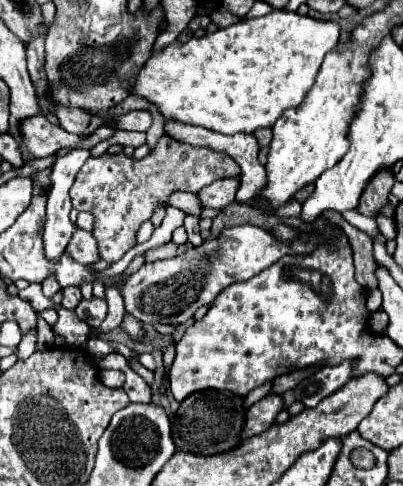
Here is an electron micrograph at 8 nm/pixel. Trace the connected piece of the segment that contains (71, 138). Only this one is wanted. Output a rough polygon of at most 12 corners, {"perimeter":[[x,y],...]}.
{"perimeter":[[46,116],[24,118],[20,142],[32,158],[62,148],[94,148],[114,136],[110,124],[68,134]]}

